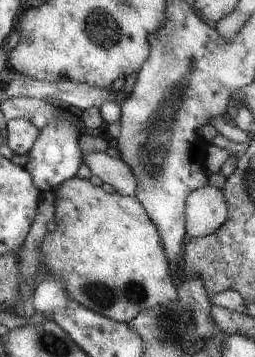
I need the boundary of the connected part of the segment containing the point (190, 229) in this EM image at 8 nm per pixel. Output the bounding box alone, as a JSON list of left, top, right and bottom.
[186,186,229,237]

